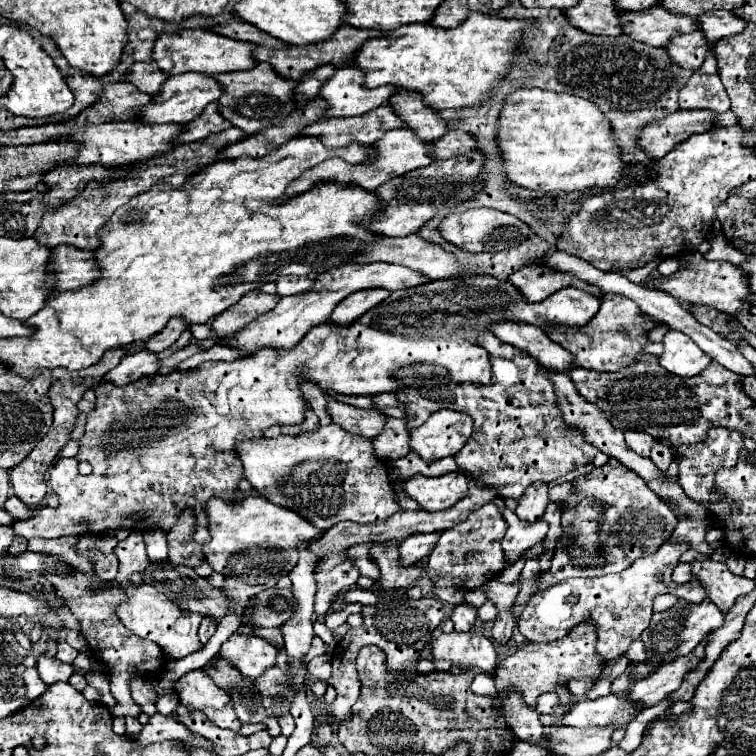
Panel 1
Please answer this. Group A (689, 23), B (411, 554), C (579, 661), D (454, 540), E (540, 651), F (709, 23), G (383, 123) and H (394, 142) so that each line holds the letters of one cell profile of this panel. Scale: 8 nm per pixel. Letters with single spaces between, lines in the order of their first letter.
A
B
C E
D
F
G
H

